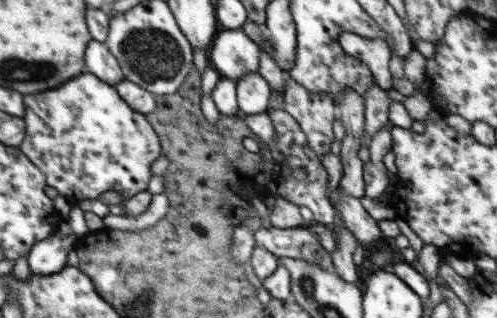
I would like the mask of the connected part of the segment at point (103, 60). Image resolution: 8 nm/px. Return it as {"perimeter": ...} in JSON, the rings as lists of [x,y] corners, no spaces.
{"perimeter":[[[91,39],[85,50],[84,72],[95,74],[99,80],[114,86],[120,83],[125,76],[117,58],[111,54],[106,43]]]}

